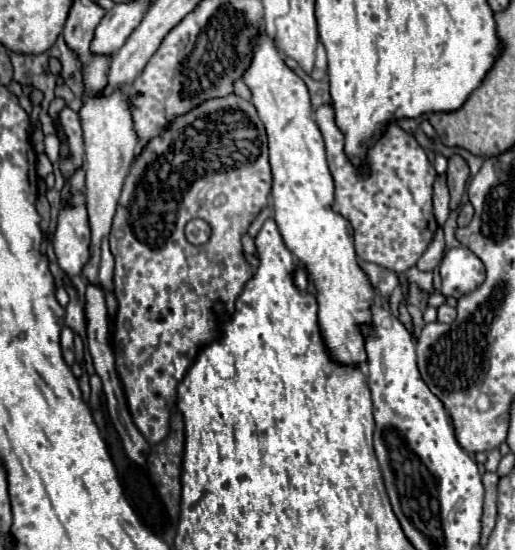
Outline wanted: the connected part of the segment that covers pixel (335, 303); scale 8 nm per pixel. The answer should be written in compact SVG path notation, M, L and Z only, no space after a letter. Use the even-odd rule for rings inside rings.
M263 35L253 47L253 65L243 81L253 93L259 119L267 129L269 163L273 171L273 213L287 249L303 263L319 303L319 327L331 359L339 365L361 365L367 361L361 325L373 325L371 307L375 289L359 267L353 247L353 227L333 211L333 177L323 149L323 137L313 121L305 83L283 63L273 41Z

